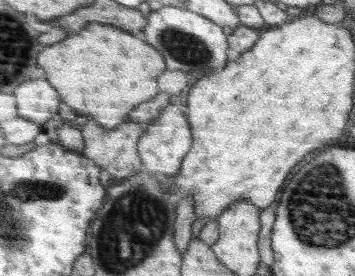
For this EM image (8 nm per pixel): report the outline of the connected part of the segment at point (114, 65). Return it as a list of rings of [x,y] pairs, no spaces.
[[[92,23],[90,27],[82,32],[60,42],[54,46],[48,46],[44,52],[40,53],[40,66],[48,70],[50,82],[56,86],[56,89],[62,92],[64,102],[76,108],[78,112],[88,116],[100,116],[94,118],[100,122],[105,129],[112,130],[126,123],[127,117],[140,102],[146,102],[158,94],[158,82],[156,78],[166,70],[164,58],[158,50],[154,50],[150,44],[138,40],[141,36],[132,36],[133,33],[112,25]]]

